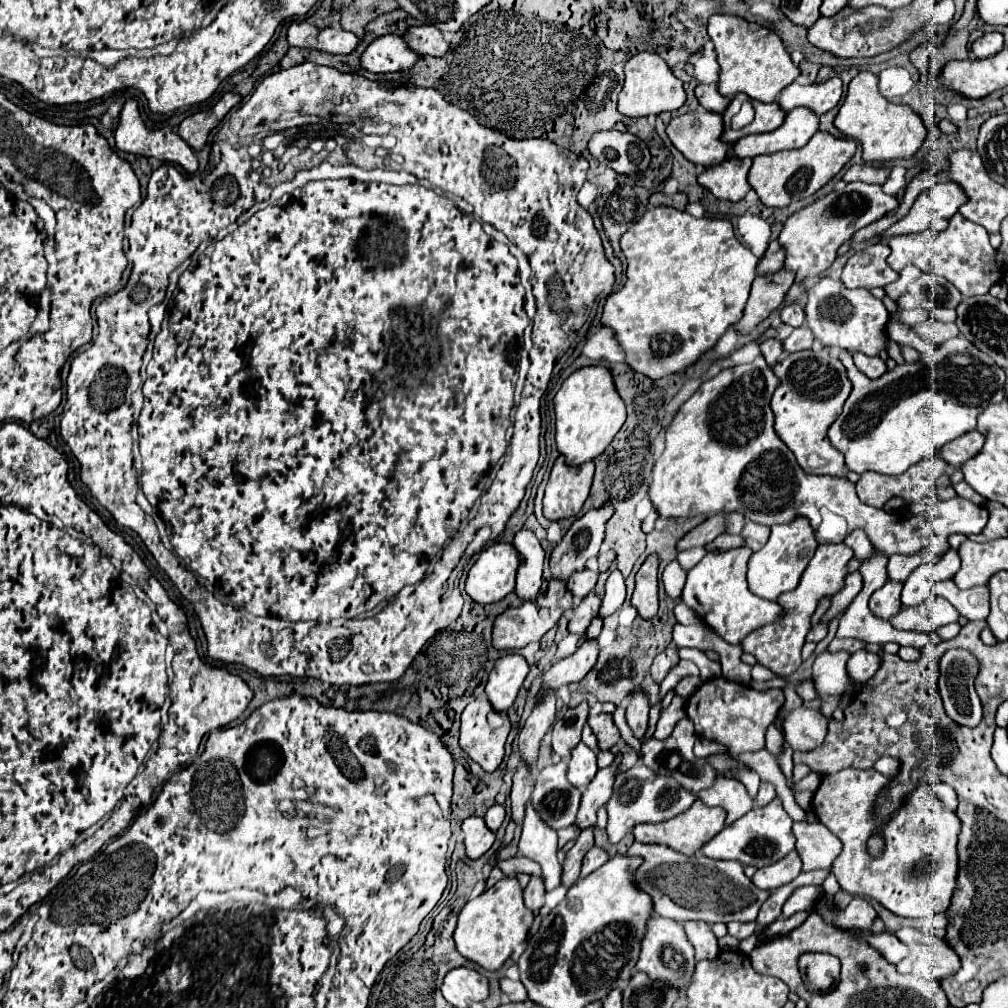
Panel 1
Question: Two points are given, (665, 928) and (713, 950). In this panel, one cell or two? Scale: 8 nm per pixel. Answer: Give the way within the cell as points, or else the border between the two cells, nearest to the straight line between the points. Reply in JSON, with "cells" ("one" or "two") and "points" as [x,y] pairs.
{"cells":"two","points":[[682,924],[683,929],[687,934],[687,939],[689,939],[690,944],[694,947],[696,962]]}

